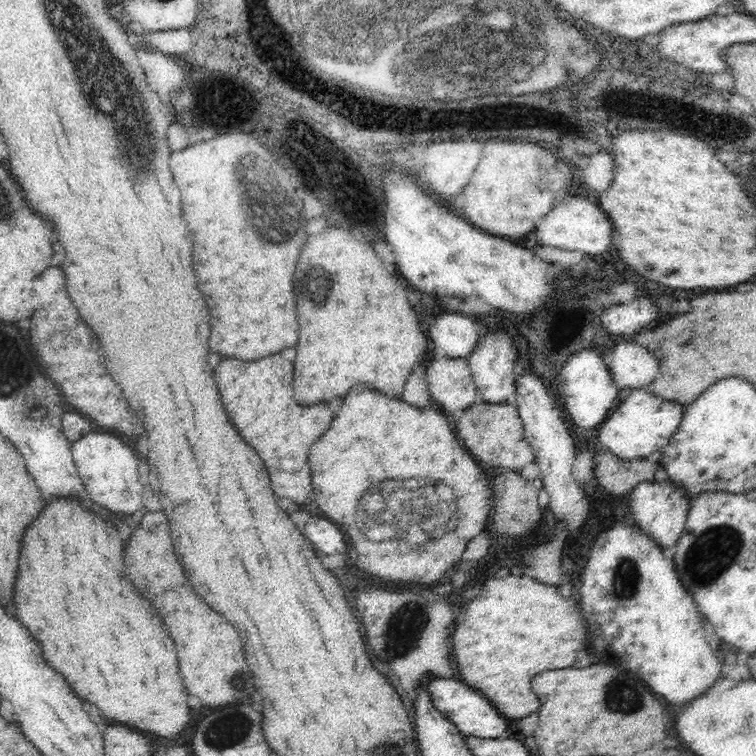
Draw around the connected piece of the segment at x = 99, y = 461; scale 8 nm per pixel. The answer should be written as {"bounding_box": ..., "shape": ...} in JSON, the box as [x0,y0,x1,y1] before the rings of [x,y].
{"bounding_box":[62,414,146,515],"shape":[[[62,414],[65,437],[71,442],[71,453],[80,478],[90,499],[97,506],[118,515],[131,515],[142,508],[142,496],[146,485],[138,479],[140,460],[136,451],[131,450],[119,437],[105,433],[92,433],[92,423],[82,414]]]}

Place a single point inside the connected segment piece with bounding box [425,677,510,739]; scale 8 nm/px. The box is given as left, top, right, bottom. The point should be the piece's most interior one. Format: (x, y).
(474, 717)

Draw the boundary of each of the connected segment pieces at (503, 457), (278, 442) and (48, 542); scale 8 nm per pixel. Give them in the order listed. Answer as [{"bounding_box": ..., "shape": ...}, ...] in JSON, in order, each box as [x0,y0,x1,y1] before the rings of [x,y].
[{"bounding_box":[455,402,536,472],"shape":[[[479,402],[466,408],[456,423],[455,433],[466,452],[472,455],[483,468],[501,468],[504,471],[518,472],[536,460],[533,448],[525,439],[523,422],[517,411],[517,403]]]},{"bounding_box":[214,354,334,502],"shape":[[[282,354],[256,362],[252,360],[248,364],[243,360],[222,360],[214,372],[214,380],[222,404],[226,398],[226,414],[230,416],[230,422],[266,464],[274,494],[292,502],[306,502],[312,492],[308,450],[328,430],[334,416],[328,404],[304,408],[292,400],[294,368],[294,364],[284,360]]]},{"bounding_box":[14,496,190,741],"shape":[[[60,496],[52,500],[44,512],[38,516],[38,520],[28,528],[22,540],[22,550],[20,550],[20,570],[14,586],[18,621],[28,629],[28,632],[37,640],[42,650],[42,657],[48,667],[53,668],[61,674],[68,682],[72,692],[75,692],[82,700],[93,704],[100,711],[104,718],[104,723],[115,723],[124,727],[130,727],[138,733],[153,736],[156,741],[169,741],[174,736],[180,736],[184,732],[184,726],[190,722],[190,708],[188,708],[188,696],[184,692],[182,678],[178,674],[178,658],[176,658],[176,648],[174,642],[162,622],[162,618],[156,614],[154,606],[144,600],[134,586],[126,582],[125,560],[123,557],[124,541],[120,537],[116,526],[110,524],[105,518],[97,514],[92,514],[91,510],[79,501],[77,496]]]}]

